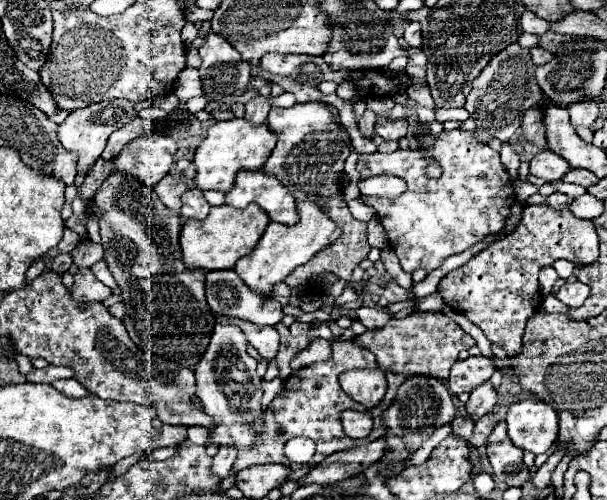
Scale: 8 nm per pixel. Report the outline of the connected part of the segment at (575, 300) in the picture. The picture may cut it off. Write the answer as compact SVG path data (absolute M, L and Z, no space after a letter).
M575 280L575 282L565 282L555 296L557 296L565 306L569 306L569 308L579 308L579 306L587 300L589 288L587 288L583 282L579 282L579 280Z

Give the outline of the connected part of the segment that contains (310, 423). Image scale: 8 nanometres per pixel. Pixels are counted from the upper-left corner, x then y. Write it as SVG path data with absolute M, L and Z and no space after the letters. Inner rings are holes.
M351 340L333 342L331 346L333 346L333 356L328 361L315 363L309 367L299 369L293 372L293 376L285 378L285 386L283 386L281 394L265 410L265 430L263 430L263 436L255 440L253 450L237 454L233 470L243 470L243 468L253 466L253 464L273 464L273 462L287 464L287 458L283 454L283 446L285 446L285 442L289 438L295 438L295 436L309 436L317 444L317 452L315 452L313 462L321 462L323 458L327 458L333 452L351 450L355 446L369 444L369 442L373 442L373 440L377 440L377 438L381 438L385 434L387 428L385 428L385 424L381 420L381 412L391 404L391 400L395 398L395 392L403 384L405 376L387 370L387 384L389 386L387 386L385 398L375 408L369 410L371 416L373 416L373 430L371 430L371 434L367 438L359 438L359 440L349 438L343 432L343 426L341 426L341 412L347 410L347 408L357 410L357 412L367 412L367 408L363 404L351 400L341 390L337 376L341 372L347 372L347 370L353 370L353 368L377 368L377 362L375 362L375 356L369 350L359 348Z

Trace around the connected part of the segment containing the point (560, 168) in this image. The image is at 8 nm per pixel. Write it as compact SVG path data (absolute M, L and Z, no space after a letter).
M543 150L539 152L533 160L531 160L531 174L537 178L543 178L545 182L553 182L553 180L561 180L561 176L569 170L571 166L557 156L551 150Z

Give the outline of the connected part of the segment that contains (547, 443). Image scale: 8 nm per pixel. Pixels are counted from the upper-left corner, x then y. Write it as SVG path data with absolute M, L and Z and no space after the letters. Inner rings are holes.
M521 400L507 412L507 432L513 444L535 456L547 452L557 440L557 412L541 400Z

